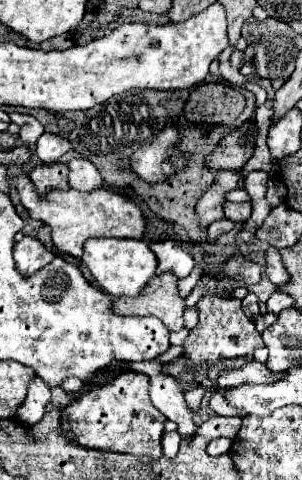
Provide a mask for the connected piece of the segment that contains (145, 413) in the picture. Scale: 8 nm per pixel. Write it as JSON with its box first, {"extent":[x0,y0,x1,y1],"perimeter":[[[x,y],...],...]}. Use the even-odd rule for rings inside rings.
{"extent":[61,373,165,459],"perimeter":[[[123,373],[117,379],[95,385],[67,405],[61,413],[63,431],[67,437],[77,439],[83,447],[93,447],[101,451],[117,451],[131,455],[151,455],[153,459],[161,457],[161,435],[165,415],[153,407],[149,399],[149,379],[143,373]]]}

